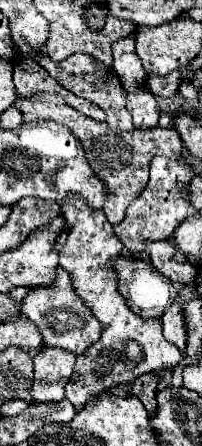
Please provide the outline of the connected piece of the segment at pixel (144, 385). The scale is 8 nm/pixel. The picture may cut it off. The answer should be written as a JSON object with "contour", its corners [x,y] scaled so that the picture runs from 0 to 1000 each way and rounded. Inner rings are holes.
{"contour":[[[772,839],[693,843],[693,848],[663,852],[663,857],[594,861],[594,865],[574,865],[574,870],[545,870],[545,879],[554,879],[554,883],[584,883],[584,888],[594,888],[594,883],[683,888],[743,928],[772,919],[772,874],[782,874],[782,843],[772,843]]]}

